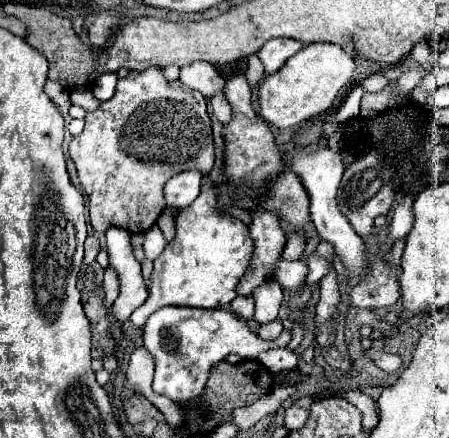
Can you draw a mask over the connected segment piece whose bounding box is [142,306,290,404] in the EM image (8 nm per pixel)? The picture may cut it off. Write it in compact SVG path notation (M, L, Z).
M160 308L148 318L144 326L144 348L154 358L154 392L168 396L172 402L188 402L198 398L204 392L204 386L210 378L212 366L222 362L228 354L242 354L246 360L254 360L260 352L286 346L290 342L290 332L282 332L278 340L264 342L260 340L246 324L246 320L236 314L218 308L218 310L192 310L192 308Z

